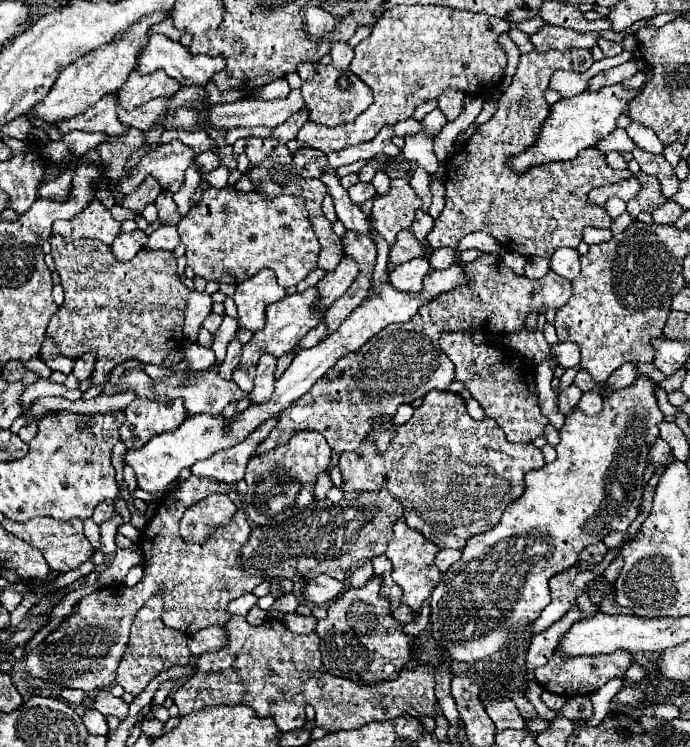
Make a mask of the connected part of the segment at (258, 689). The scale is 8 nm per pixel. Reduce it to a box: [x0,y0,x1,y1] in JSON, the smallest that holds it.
[173,615,435,731]

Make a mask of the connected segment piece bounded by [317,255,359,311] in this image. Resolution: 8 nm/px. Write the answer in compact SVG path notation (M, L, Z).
M345 255L341 259L341 263L337 265L337 269L329 271L317 283L317 289L319 289L319 309L325 311L327 307L331 307L349 289L349 285L355 281L357 273L359 273L357 263L351 257Z

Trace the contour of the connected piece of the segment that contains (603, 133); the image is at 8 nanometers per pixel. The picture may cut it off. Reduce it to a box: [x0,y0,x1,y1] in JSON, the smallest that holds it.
[511,83,639,171]

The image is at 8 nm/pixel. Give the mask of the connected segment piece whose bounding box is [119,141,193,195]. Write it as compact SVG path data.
M181 141L159 145L157 151L149 151L139 161L139 165L127 177L121 179L119 191L123 195L133 193L141 185L145 175L153 175L159 179L163 189L175 193L181 189L183 173L191 163L193 163L193 149L189 149Z

